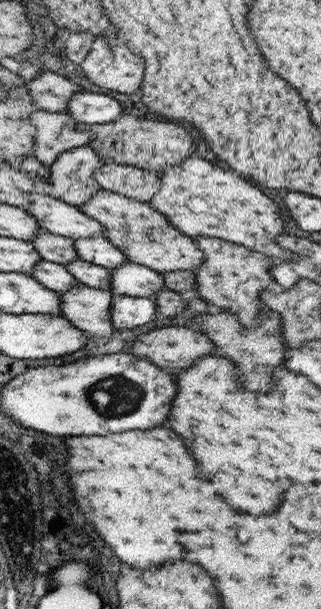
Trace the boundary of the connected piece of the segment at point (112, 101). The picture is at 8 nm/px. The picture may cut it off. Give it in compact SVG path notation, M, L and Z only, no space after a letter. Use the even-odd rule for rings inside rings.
M78 93L70 97L66 113L80 125L112 123L122 117L123 105L112 96L101 93Z

